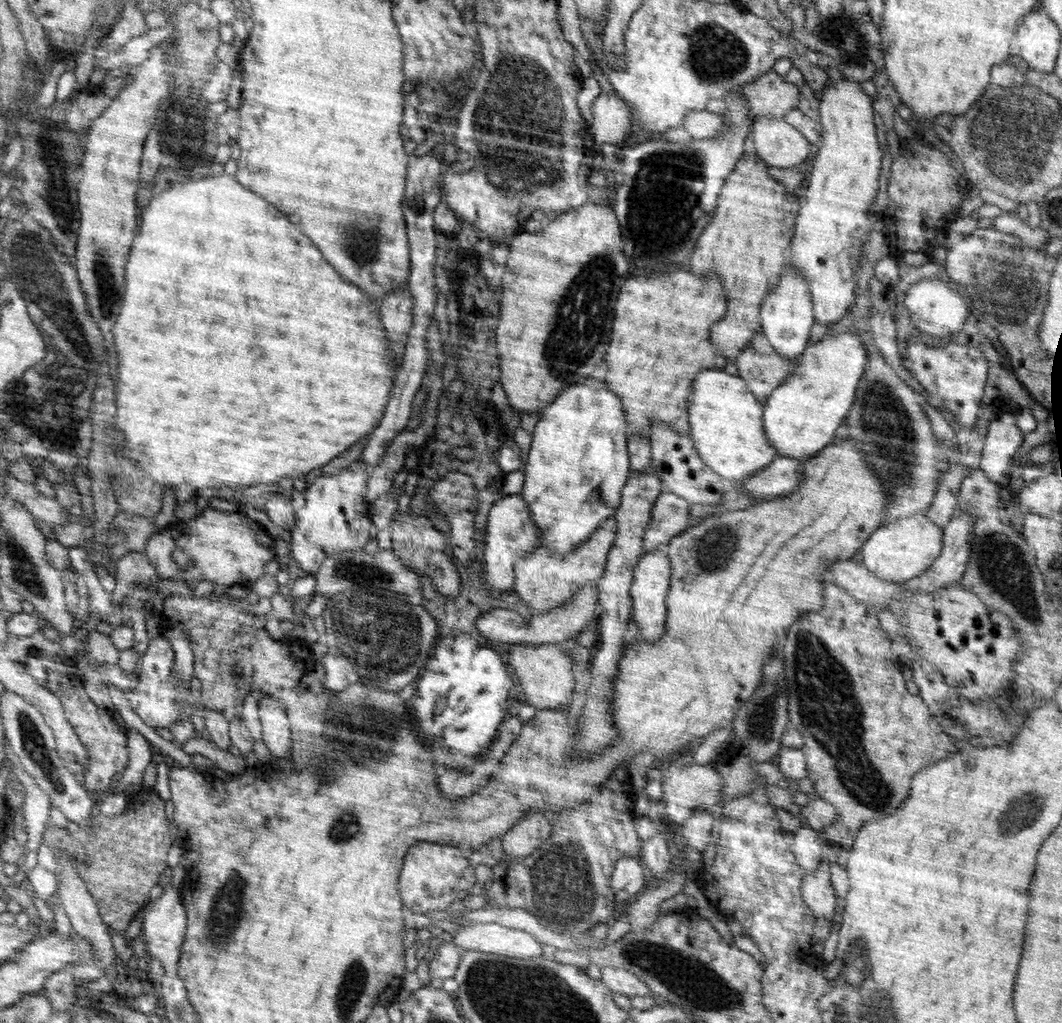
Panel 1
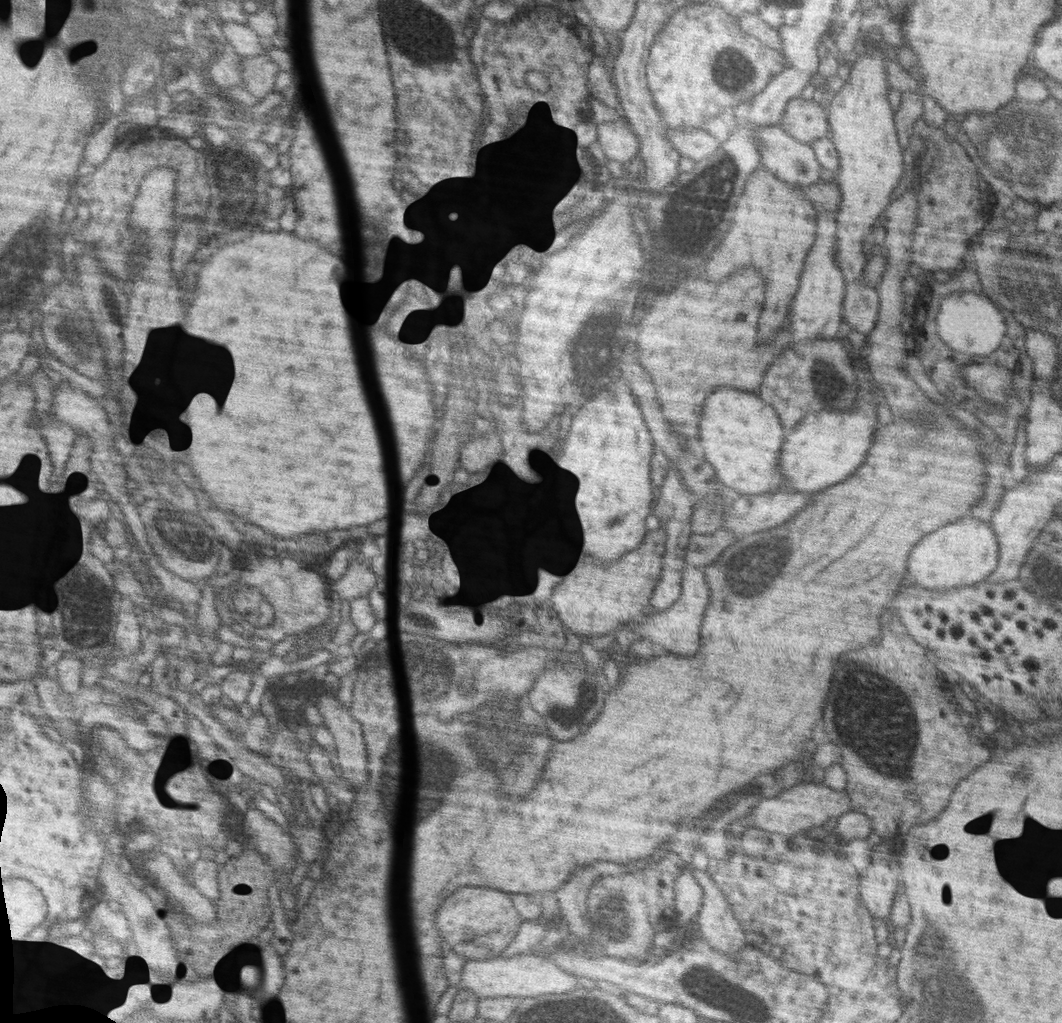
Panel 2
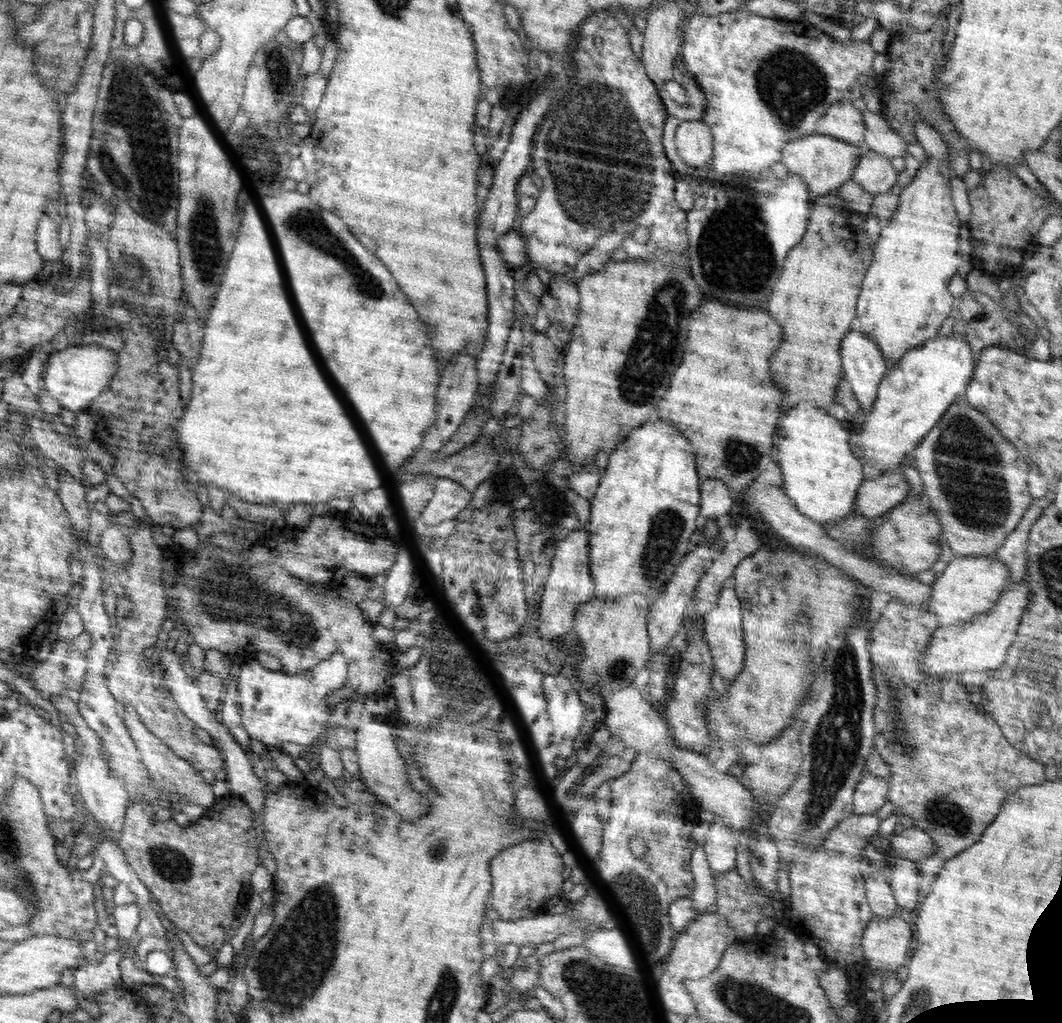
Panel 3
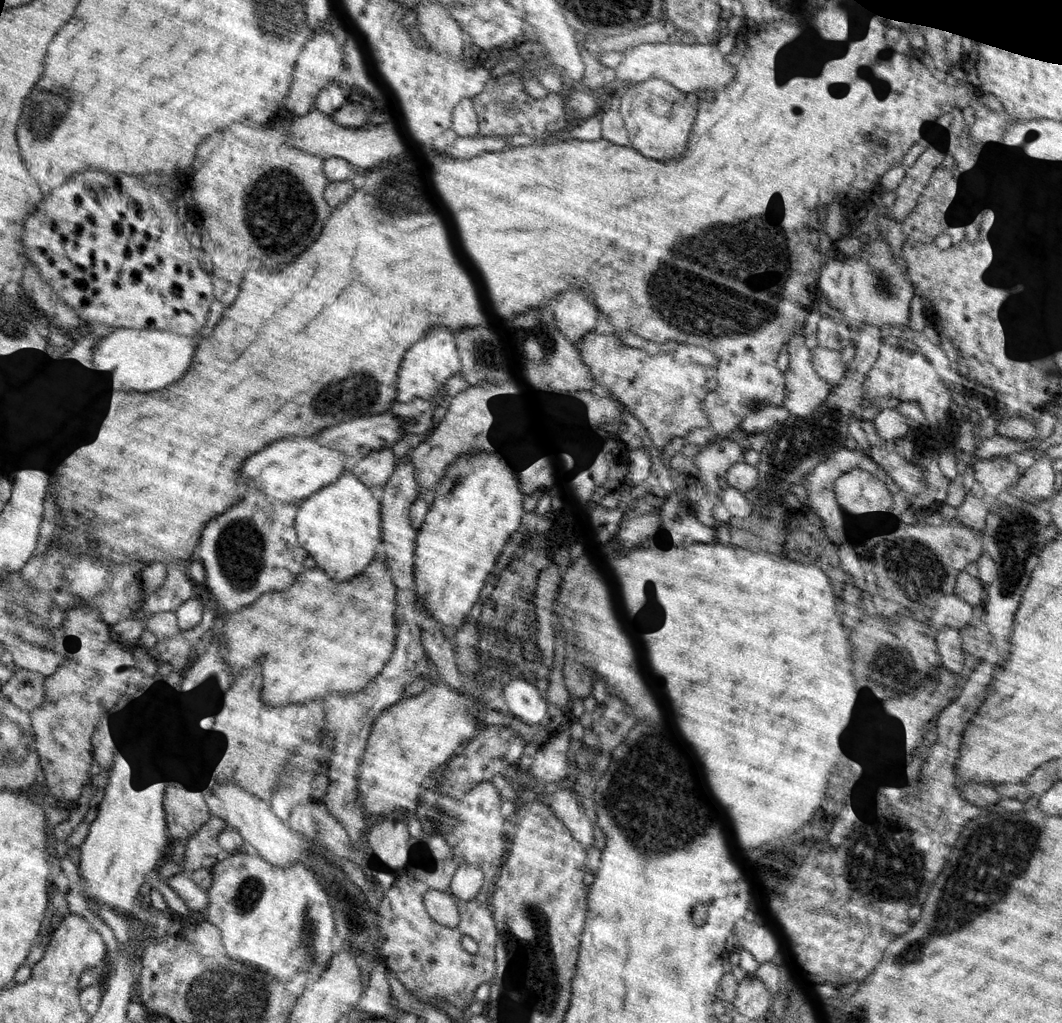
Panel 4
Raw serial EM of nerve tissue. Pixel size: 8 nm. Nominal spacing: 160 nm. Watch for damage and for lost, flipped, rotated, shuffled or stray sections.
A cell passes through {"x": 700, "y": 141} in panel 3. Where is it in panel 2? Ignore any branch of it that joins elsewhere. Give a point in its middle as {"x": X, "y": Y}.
{"x": 619, "y": 143}

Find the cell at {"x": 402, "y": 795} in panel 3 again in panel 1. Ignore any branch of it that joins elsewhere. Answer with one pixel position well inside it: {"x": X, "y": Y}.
{"x": 278, "y": 735}

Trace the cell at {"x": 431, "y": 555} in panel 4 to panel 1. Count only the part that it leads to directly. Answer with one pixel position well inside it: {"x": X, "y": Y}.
{"x": 579, "y": 462}

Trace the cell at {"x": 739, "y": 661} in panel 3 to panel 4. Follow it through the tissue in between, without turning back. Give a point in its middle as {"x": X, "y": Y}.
{"x": 425, "y": 365}

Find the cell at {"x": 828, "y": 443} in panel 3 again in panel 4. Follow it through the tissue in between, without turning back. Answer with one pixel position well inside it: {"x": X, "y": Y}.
{"x": 338, "y": 524}

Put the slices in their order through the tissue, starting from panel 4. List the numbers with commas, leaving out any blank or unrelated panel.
4, 2, 1, 3

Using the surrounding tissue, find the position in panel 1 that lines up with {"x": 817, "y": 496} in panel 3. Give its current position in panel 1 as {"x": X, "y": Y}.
{"x": 741, "y": 474}

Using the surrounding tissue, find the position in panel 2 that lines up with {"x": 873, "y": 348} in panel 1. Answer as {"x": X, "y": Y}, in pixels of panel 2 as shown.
{"x": 908, "y": 366}

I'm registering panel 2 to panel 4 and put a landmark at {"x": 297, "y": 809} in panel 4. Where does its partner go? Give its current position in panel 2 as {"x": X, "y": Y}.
{"x": 704, "y": 149}

